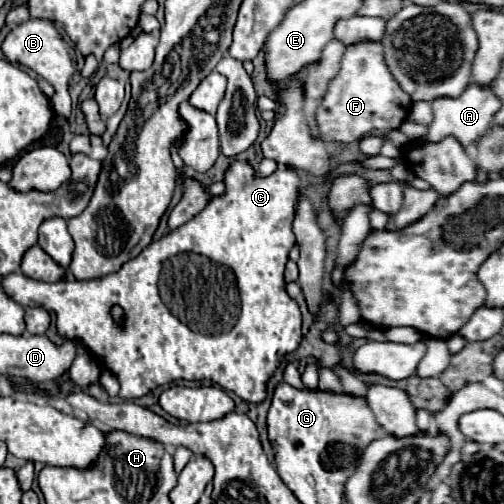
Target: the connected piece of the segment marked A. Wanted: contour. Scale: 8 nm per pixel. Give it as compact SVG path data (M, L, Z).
M469 83L459 97L455 97L455 99L451 99L451 97L433 99L431 107L433 107L433 117L435 119L429 125L427 139L429 141L439 141L439 139L443 139L447 135L455 135L467 147L471 141L479 139L487 129L491 129L495 111L499 111L501 101L499 101L499 97L493 93L493 89L489 85Z

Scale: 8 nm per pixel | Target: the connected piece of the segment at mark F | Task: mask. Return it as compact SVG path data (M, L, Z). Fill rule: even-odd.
M361 39L359 43L347 45L339 73L329 81L327 93L315 113L315 121L323 141L357 143L373 129L379 129L381 133L399 129L401 123L409 117L411 105L411 95L399 87L389 67L385 65L383 43Z

